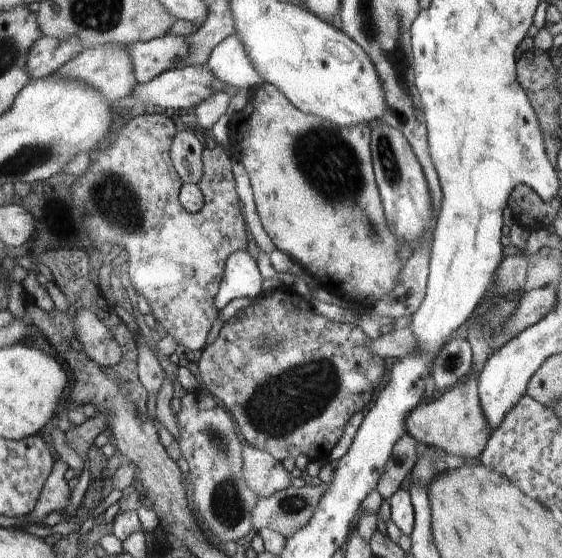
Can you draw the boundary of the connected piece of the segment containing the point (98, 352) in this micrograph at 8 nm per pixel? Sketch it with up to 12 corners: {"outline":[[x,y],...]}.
{"outline":[[88,308],[73,317],[85,354],[102,367],[121,360],[111,331]]}

